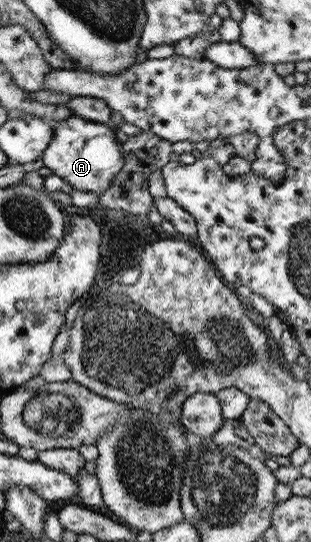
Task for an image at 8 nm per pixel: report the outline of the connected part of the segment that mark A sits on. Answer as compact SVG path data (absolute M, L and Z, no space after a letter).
M75 115L57 120L51 140L40 156L43 167L63 179L71 188L99 196L109 188L111 179L120 172L124 163L121 143L115 139L114 133L115 130L108 124L83 120Z

